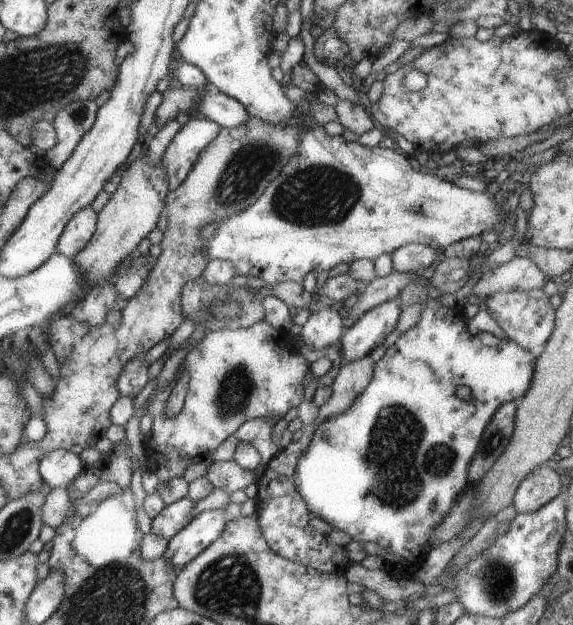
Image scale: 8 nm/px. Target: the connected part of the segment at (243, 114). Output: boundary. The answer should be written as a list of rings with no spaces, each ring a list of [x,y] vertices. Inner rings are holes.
[[[208,89],[206,94],[198,94],[198,112],[218,126],[240,128],[250,122],[250,114],[238,100],[217,90]]]

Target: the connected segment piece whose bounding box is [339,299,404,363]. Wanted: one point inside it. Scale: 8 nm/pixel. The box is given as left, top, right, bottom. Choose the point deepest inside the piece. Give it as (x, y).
(371, 330)

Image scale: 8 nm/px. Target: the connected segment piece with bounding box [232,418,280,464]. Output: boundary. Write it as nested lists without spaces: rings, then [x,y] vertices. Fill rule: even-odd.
[[[262,418],[262,420],[248,420],[234,432],[232,438],[236,438],[237,444],[252,444],[260,452],[262,464],[266,464],[274,458],[280,450],[278,443],[274,440],[273,429],[276,420]]]

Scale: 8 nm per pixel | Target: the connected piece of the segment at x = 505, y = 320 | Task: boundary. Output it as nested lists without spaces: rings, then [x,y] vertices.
[[[542,289],[496,292],[486,299],[486,305],[492,319],[498,323],[506,336],[535,355],[542,350],[554,330],[556,310],[552,306],[550,297]]]

